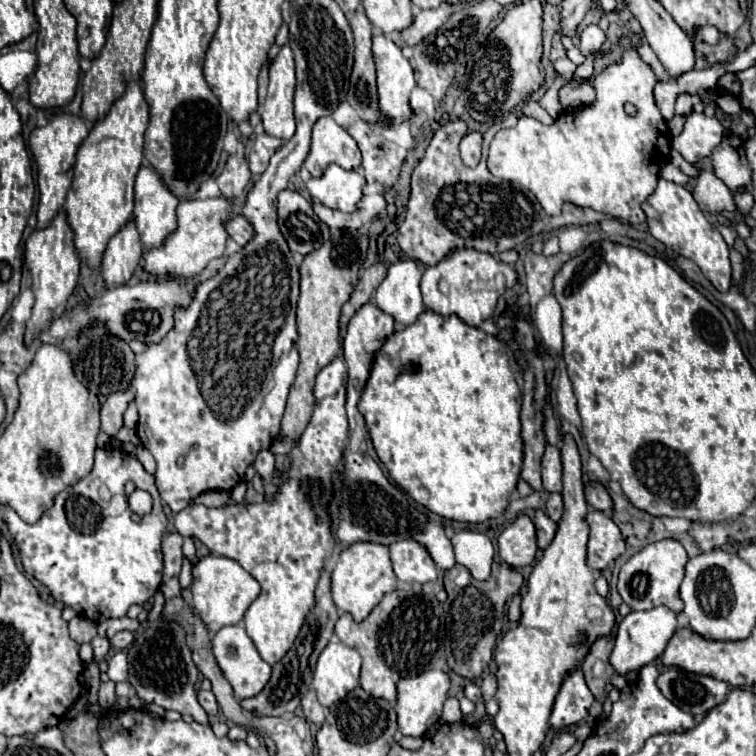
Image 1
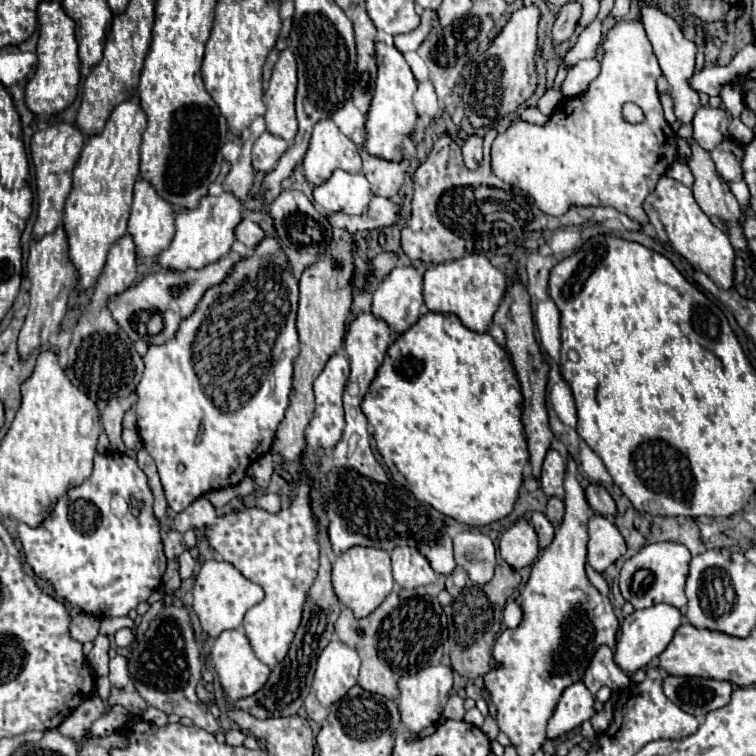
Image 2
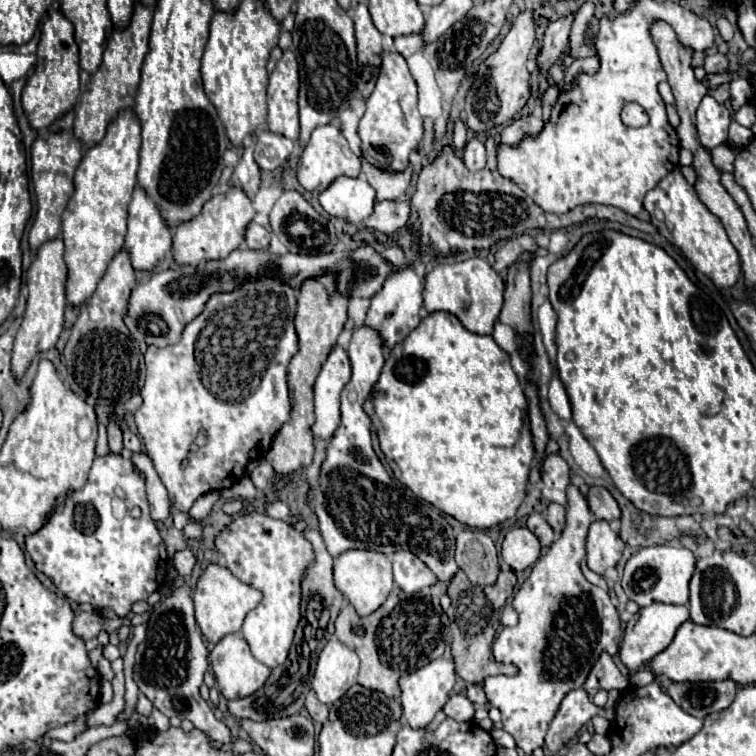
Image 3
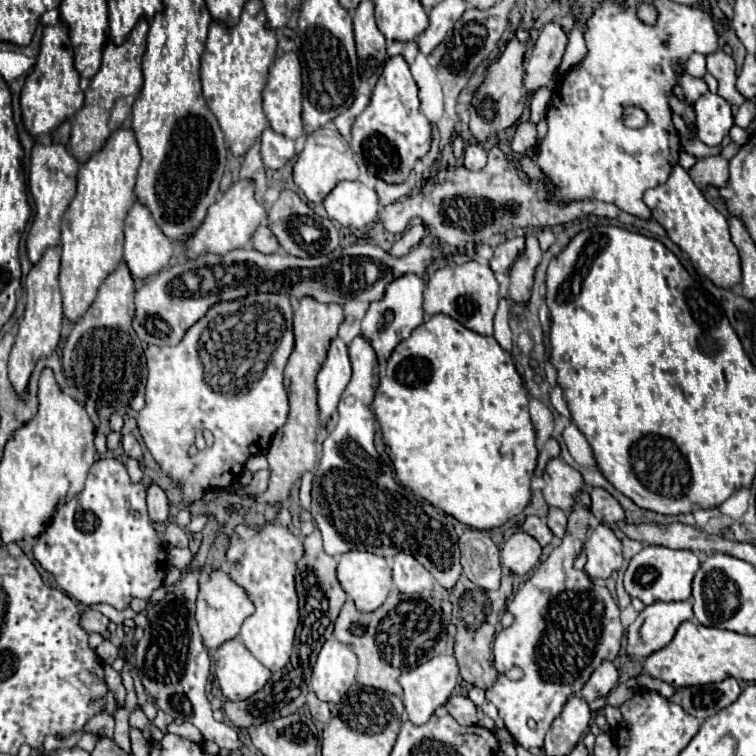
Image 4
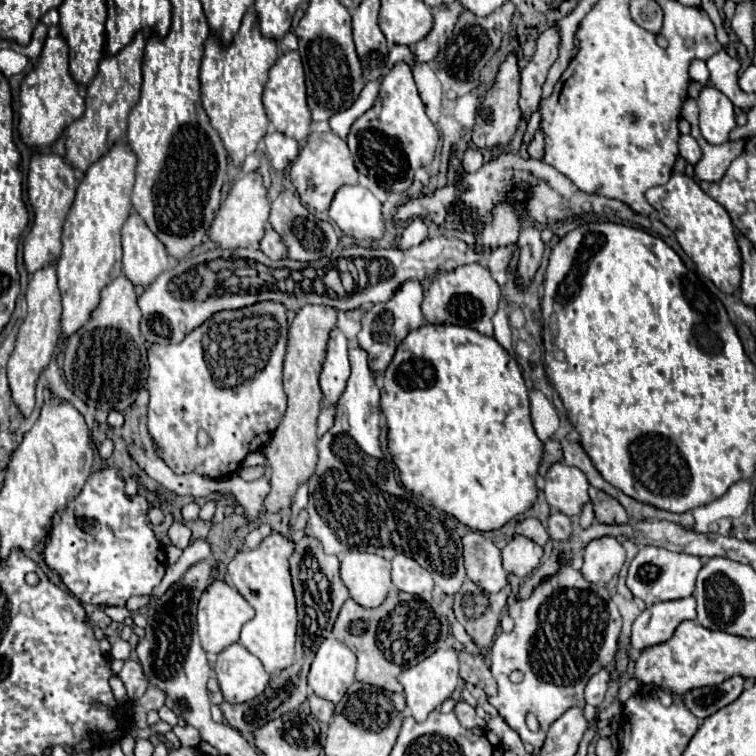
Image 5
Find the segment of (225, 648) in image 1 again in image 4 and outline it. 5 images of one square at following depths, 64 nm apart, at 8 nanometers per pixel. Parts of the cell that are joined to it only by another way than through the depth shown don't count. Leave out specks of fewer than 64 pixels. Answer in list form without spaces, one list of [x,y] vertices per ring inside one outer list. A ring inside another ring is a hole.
[[[238,638],[214,650],[214,670],[226,700],[246,700],[270,678],[270,670],[260,664]]]

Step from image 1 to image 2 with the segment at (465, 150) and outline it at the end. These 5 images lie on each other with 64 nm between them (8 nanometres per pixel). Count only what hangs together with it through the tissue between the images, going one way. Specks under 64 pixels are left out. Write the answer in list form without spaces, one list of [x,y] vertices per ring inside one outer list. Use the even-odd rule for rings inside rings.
[[[468,136],[466,140],[462,140],[462,158],[464,164],[470,170],[476,170],[480,160],[482,160],[482,138],[480,136]]]

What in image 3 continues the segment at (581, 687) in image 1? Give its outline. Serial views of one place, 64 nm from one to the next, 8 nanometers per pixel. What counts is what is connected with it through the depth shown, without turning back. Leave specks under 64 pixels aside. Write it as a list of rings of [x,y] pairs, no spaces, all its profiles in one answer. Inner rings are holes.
[[[584,688],[570,690],[564,696],[564,700],[562,700],[552,724],[550,724],[550,730],[546,734],[546,746],[552,752],[558,752],[564,742],[574,738],[576,732],[586,722],[590,722],[592,716],[596,715],[605,717],[611,723],[617,717],[615,708],[598,708]]]

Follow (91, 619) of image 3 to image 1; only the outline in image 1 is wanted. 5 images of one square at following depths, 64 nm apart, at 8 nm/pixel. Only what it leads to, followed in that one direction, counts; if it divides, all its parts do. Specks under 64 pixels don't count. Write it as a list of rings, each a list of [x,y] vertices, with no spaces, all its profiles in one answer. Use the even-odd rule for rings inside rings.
[[[74,616],[70,622],[70,636],[72,640],[76,640],[78,644],[82,642],[90,642],[96,636],[96,624],[92,620],[84,620],[82,616]]]

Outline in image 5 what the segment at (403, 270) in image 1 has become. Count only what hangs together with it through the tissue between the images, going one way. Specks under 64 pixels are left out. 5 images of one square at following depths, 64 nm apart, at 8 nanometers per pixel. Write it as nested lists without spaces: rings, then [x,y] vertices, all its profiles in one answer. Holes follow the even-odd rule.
[[[408,280],[396,288],[394,296],[388,302],[374,304],[374,308],[370,308],[364,314],[362,330],[358,334],[358,346],[368,352],[374,372],[386,370],[386,366],[390,364],[396,352],[396,346],[408,336],[410,330],[416,330],[422,326],[424,314],[420,310],[420,304],[422,304],[422,284],[418,280]]]

